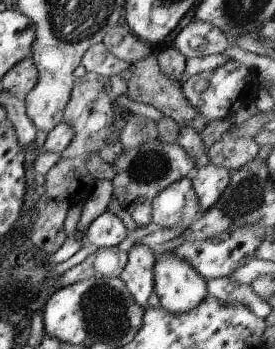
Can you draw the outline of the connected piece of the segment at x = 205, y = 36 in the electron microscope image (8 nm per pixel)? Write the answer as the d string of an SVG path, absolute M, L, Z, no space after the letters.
M190 21L177 31L174 48L185 58L202 58L222 54L230 43L214 26L202 21Z

